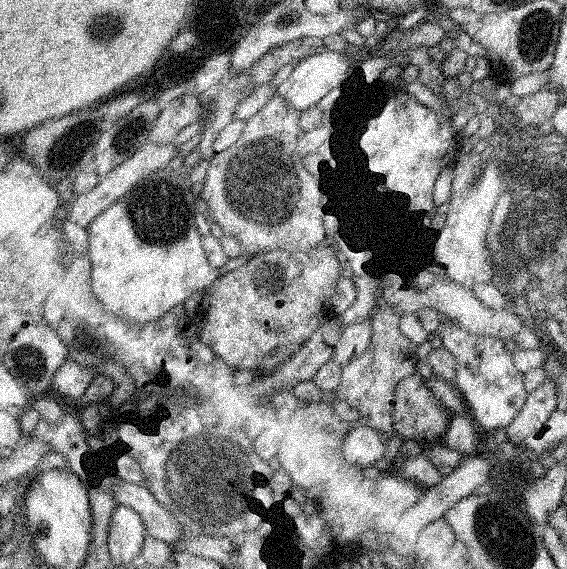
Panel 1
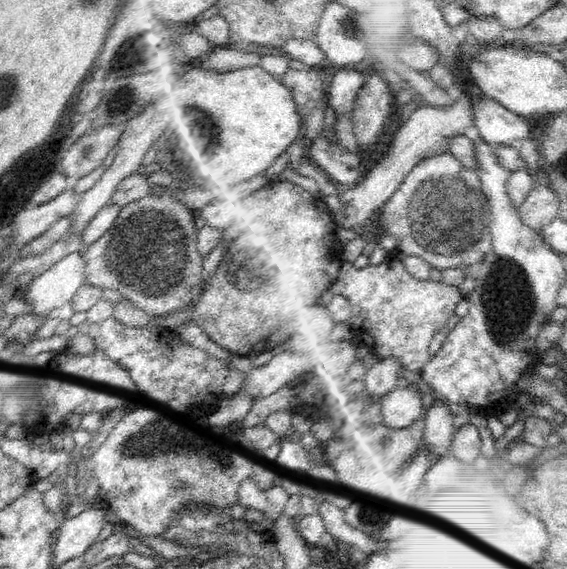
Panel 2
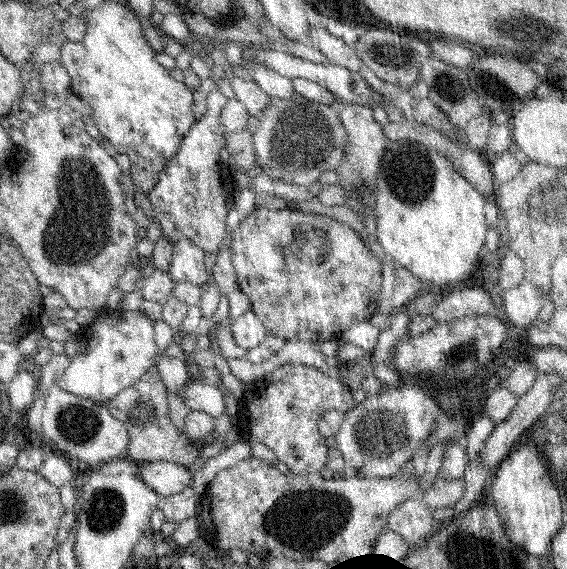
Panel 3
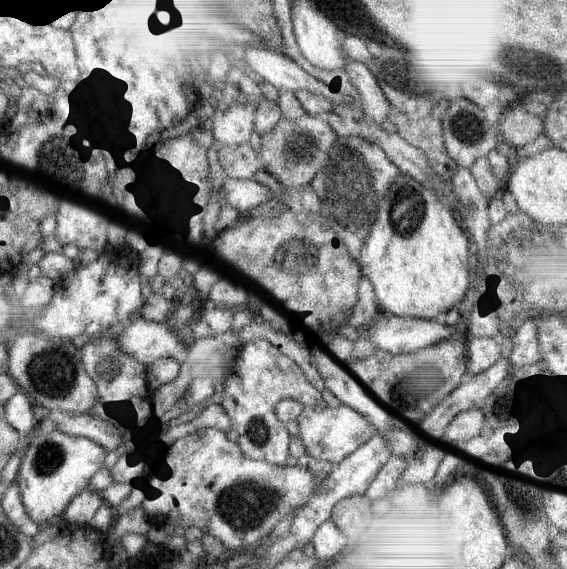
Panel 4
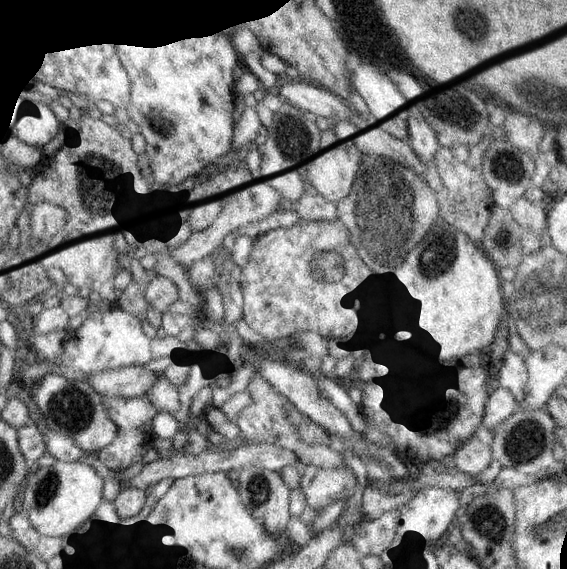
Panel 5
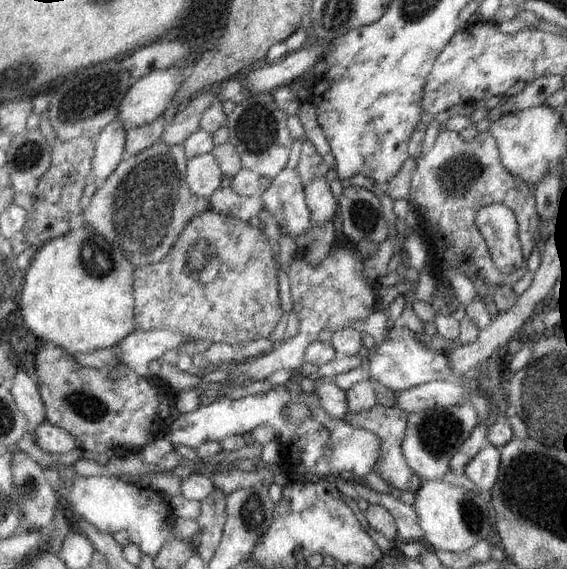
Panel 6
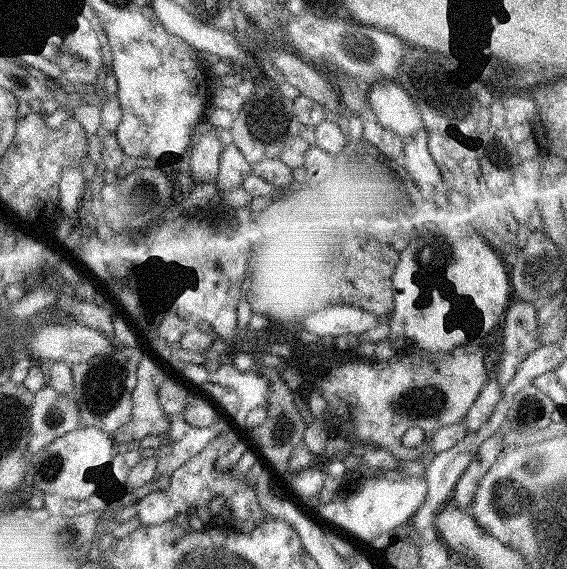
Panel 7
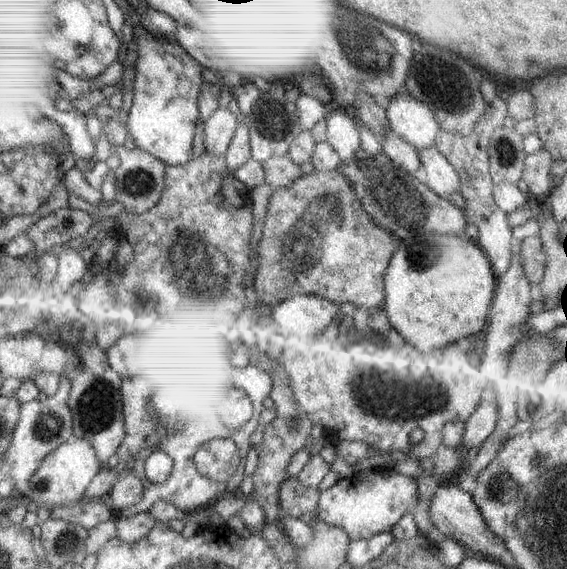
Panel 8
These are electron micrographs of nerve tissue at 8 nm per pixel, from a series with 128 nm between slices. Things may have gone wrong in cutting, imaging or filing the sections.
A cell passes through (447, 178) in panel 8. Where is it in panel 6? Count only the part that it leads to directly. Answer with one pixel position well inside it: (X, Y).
(110, 144)

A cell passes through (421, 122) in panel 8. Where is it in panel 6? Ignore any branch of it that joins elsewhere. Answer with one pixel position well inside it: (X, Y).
(149, 97)

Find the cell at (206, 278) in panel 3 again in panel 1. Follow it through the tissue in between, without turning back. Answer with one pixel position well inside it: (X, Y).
(356, 339)

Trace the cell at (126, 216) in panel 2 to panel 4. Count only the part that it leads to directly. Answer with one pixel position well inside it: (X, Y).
(295, 151)

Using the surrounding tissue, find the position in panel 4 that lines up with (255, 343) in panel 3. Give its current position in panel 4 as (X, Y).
(241, 306)

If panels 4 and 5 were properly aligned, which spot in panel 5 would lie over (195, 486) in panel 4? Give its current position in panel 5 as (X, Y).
(198, 525)

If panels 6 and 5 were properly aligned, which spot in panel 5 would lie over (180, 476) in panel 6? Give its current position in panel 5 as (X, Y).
(331, 480)

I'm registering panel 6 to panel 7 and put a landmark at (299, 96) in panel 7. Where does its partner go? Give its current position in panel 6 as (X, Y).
(223, 112)

